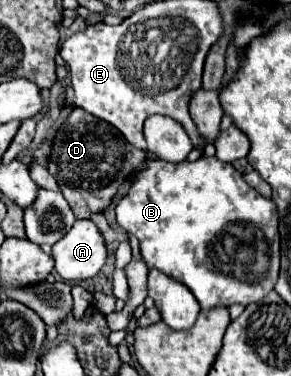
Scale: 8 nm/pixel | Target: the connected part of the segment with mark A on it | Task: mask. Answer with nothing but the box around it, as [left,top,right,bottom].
[53,221,107,283]

